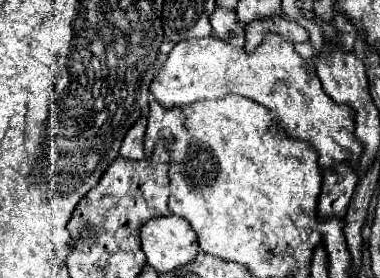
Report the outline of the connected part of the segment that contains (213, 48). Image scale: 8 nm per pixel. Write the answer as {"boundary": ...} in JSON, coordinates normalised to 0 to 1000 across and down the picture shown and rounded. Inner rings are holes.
{"boundary":[[[729,119],[697,133],[676,191],[608,169],[571,133],[476,147],[445,191],[418,270],[403,284],[397,335],[434,392],[497,378],[534,349],[634,342],[676,363],[724,414],[724,450],[782,507],[808,507],[839,558],[839,601],[861,608],[897,579],[939,594],[950,514],[934,500],[929,399],[913,378],[887,378],[855,342],[834,263],[813,255],[808,219],[776,183],[771,155]]]}

